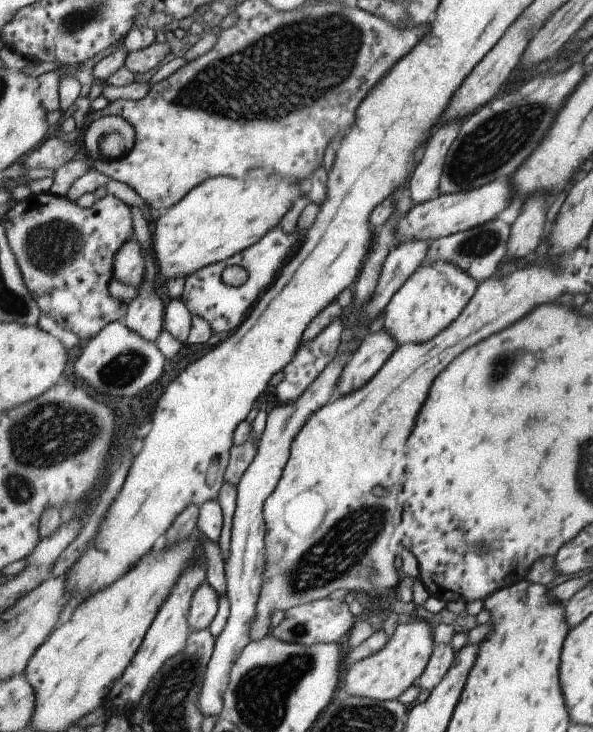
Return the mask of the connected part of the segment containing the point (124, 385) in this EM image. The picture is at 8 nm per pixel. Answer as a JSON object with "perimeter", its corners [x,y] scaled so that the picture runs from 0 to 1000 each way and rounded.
{"perimeter":[[[194,439],[160,458],[126,492],[123,508],[130,519],[150,523],[170,538],[187,541],[228,541],[248,527],[261,525],[282,500],[277,481],[261,466],[241,462],[231,452],[221,451],[211,439]]]}

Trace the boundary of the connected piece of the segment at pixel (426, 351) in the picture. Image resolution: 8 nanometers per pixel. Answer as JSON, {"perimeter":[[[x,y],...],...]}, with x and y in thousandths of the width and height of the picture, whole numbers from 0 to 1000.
{"perimeter":[[[902,361],[895,366],[882,366],[882,369],[872,369],[865,374],[858,374],[855,380],[831,380],[821,381],[816,387],[811,387],[806,393],[804,402],[794,408],[791,417],[782,423],[782,428],[774,432],[757,448],[752,448],[744,456],[739,456],[734,462],[728,462],[723,467],[707,469],[695,474],[673,474],[664,482],[659,495],[653,495],[653,500],[646,500],[646,505],[609,533],[602,533],[599,538],[592,541],[582,541],[582,544],[568,544],[565,549],[551,552],[536,560],[511,583],[511,587],[501,594],[501,598],[494,602],[492,616],[489,627],[479,642],[479,649],[474,652],[464,672],[447,684],[445,689],[445,706],[449,713],[449,747],[445,757],[447,779],[444,783],[444,798],[437,810],[433,833],[430,844],[420,851],[422,870],[427,874],[440,874],[445,869],[450,869],[460,859],[457,843],[469,835],[482,837],[487,832],[521,825],[541,818],[550,818],[551,814],[558,814],[562,809],[568,806],[587,806],[597,811],[607,811],[616,817],[631,816],[632,818],[648,817],[658,809],[666,810],[669,798],[678,791],[676,781],[666,773],[669,768],[669,760],[676,754],[680,740],[680,698],[683,689],[683,679],[678,676],[680,667],[673,667],[683,656],[683,615],[686,615],[686,601],[690,596],[696,593],[696,585],[703,579],[703,568],[707,568],[707,560],[713,557],[717,546],[720,546],[720,538],[727,533],[727,525],[744,514],[745,508],[774,486],[793,477],[796,473],[806,470],[813,464],[825,462],[835,454],[845,454],[852,451],[855,445],[868,443],[872,437],[879,437],[885,429],[892,429],[902,418],[909,415],[919,415],[919,413],[929,413],[936,410],[939,404],[939,396],[949,396],[953,391],[946,391],[953,385],[953,380],[939,380],[939,369],[929,369],[926,363],[919,361]]]}

